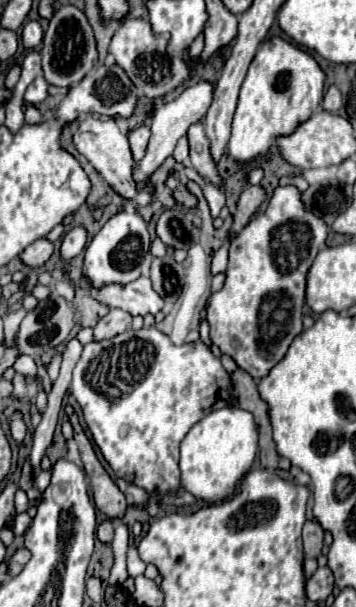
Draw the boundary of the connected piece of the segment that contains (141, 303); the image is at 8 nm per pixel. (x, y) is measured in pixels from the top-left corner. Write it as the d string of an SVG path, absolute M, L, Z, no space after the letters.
M138 277L136 281L128 283L126 287L110 285L100 291L92 289L92 297L104 301L110 307L120 307L132 315L156 315L164 309L164 299L154 291L148 277Z

